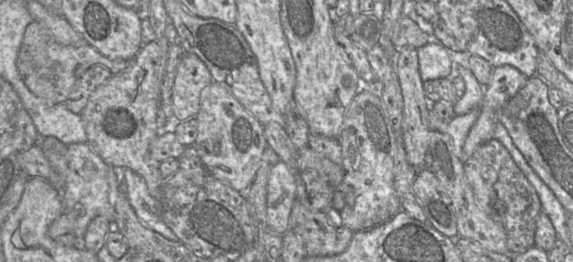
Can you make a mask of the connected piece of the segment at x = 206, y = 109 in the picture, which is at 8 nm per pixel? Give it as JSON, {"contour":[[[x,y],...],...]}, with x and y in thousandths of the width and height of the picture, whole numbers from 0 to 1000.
{"contour":[[[368,317],[353,344],[340,458],[344,527],[337,561],[358,641],[412,729],[429,733],[445,683],[461,573],[468,561],[461,481],[382,317]]]}

